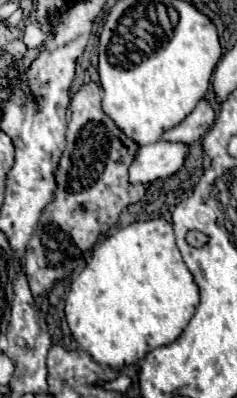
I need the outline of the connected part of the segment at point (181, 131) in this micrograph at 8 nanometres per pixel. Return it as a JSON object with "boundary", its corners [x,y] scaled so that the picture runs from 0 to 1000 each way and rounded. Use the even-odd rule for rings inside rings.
{"boundary":[[[852,249],[827,274],[734,324],[700,329],[684,339],[684,349],[700,354],[768,354],[768,359],[819,359],[827,349],[861,344],[878,334],[878,324],[895,319],[911,299],[911,279],[895,279],[895,264],[878,249]]]}

